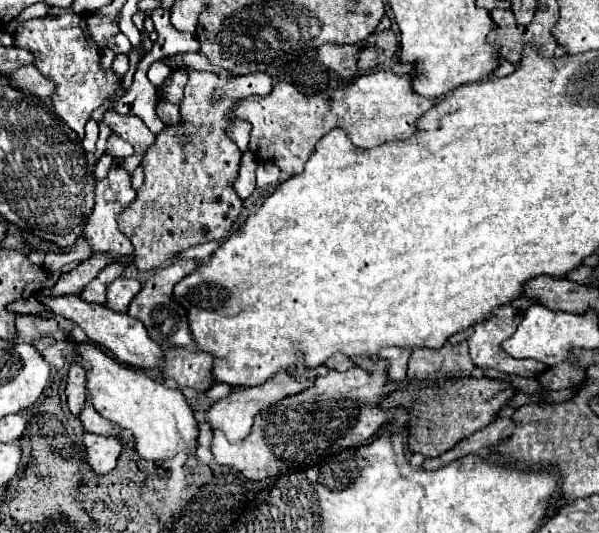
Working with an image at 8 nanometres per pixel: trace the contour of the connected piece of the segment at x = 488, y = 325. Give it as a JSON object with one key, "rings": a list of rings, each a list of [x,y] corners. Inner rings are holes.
{"rings":[[[503,305],[495,308],[485,320],[481,320],[473,326],[473,334],[467,342],[469,342],[469,354],[471,354],[471,358],[473,358],[477,367],[482,369],[495,368],[495,370],[501,370],[501,372],[507,372],[507,374],[519,374],[519,376],[539,376],[547,370],[541,362],[535,362],[535,360],[515,360],[513,356],[505,354],[505,350],[501,348],[501,342],[517,330],[521,318],[523,318],[521,310],[517,310],[511,305]]]}

